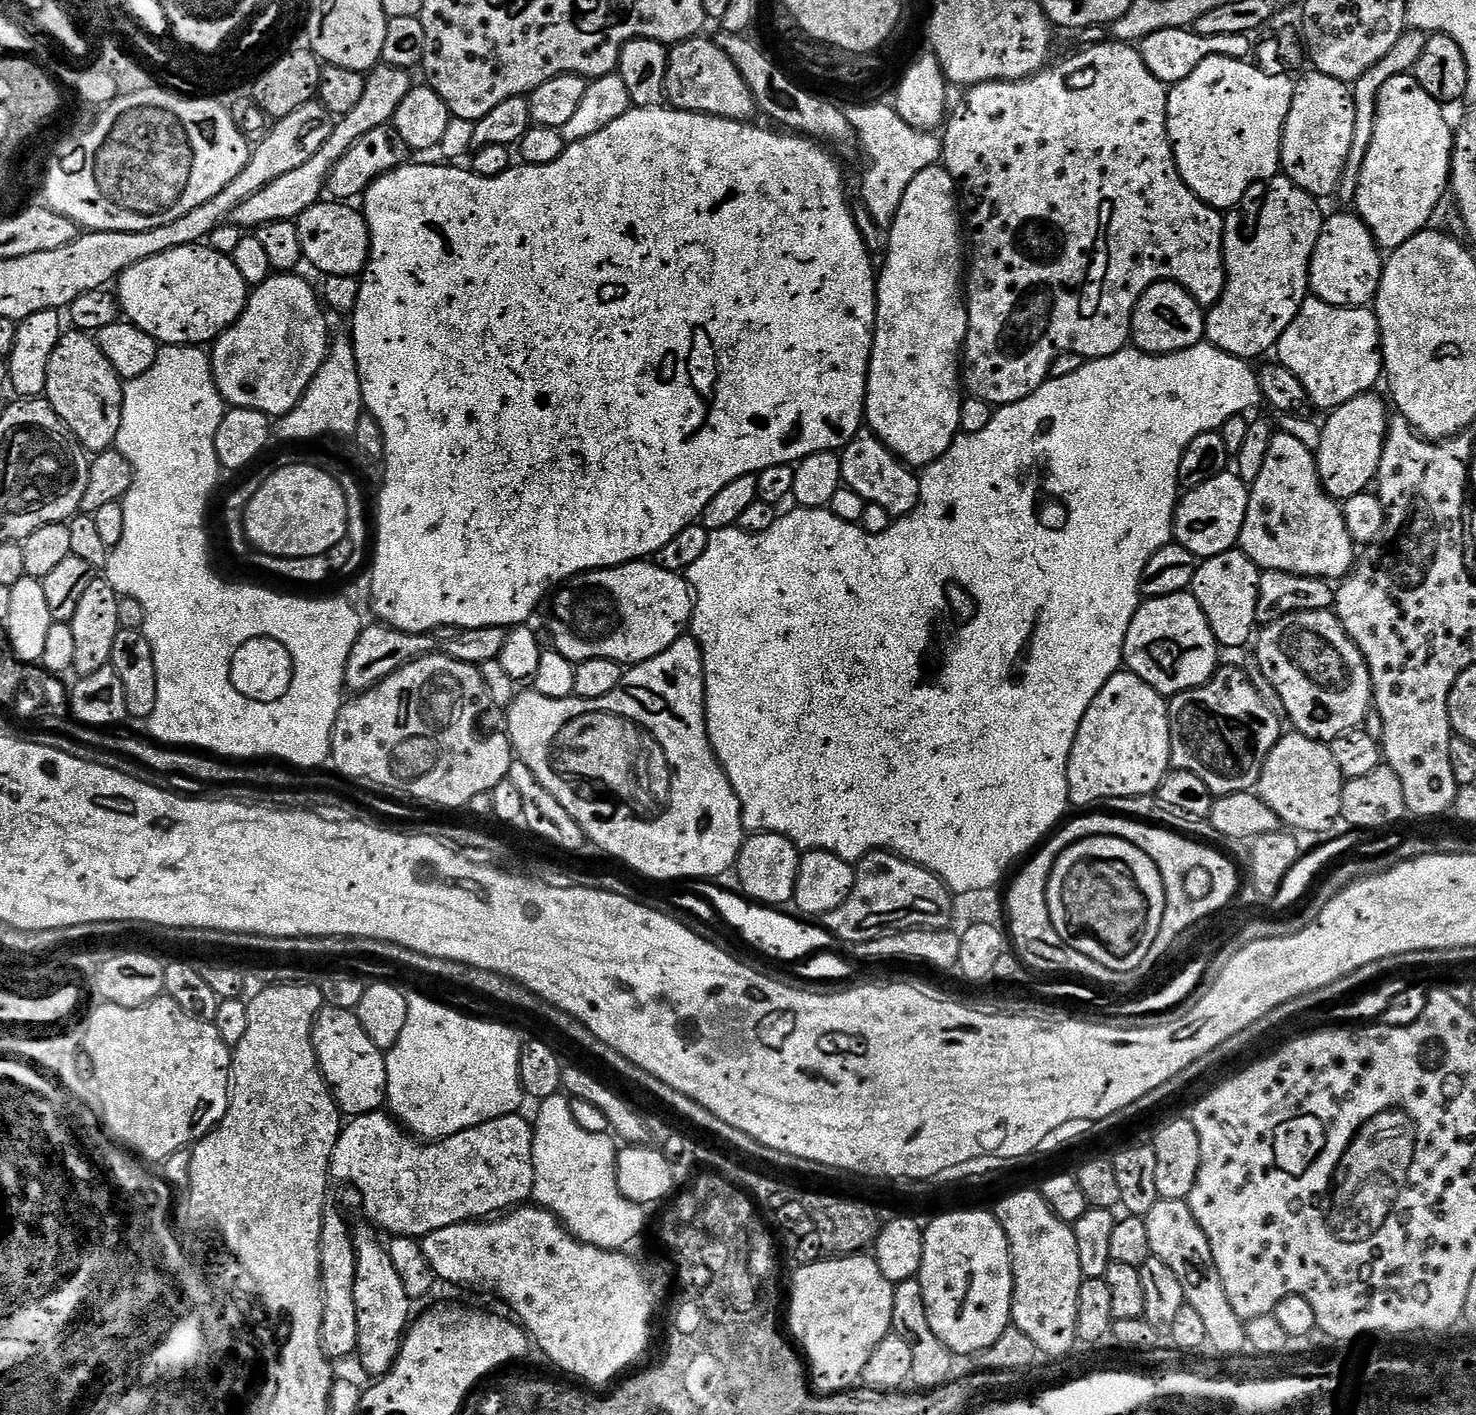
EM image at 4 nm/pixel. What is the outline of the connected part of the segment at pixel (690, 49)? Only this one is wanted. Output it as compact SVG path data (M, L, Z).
M704 39L681 40L668 48L665 101L679 112L704 112L727 120L751 121L758 109L750 86L746 86L746 78L742 78L730 54L719 48L715 39Z

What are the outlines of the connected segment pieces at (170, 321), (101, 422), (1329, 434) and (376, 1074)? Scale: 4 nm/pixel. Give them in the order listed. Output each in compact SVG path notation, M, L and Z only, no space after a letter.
M187 244L162 254L154 254L154 258L138 262L138 266L130 266L130 270L119 276L114 291L127 323L146 330L146 334L150 334L161 345L208 346L242 314L248 305L250 286L242 274L238 274L238 266L234 266L231 256L218 254L207 246Z
M68 330L61 335L50 356L46 386L43 395L48 404L66 422L66 426L78 438L89 454L107 452L118 438L118 426L122 426L125 381L106 362L106 354L96 345L87 332Z
M1370 391L1363 392L1358 398L1350 398L1350 402L1331 409L1327 413L1328 421L1323 421L1321 448L1314 453L1316 469L1320 471L1320 483L1337 502L1369 491L1380 469L1382 450L1388 437L1390 411L1386 400L1384 405L1383 398L1376 395L1375 391Z
M341 1008L320 1009L316 1024L312 1027L312 1041L324 1081L332 1089L341 1113L351 1118L367 1112L378 1112L385 1107L388 1098L388 1079L386 1078L385 1049L370 1042L370 1034L362 1028L353 1010Z

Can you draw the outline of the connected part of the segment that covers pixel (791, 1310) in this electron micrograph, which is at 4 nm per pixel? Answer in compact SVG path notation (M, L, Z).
M868 1254L815 1260L813 1264L801 1264L795 1270L792 1289L786 1292L786 1328L810 1369L810 1383L820 1394L851 1389L859 1381L870 1354L874 1354L874 1346L892 1331L894 1286Z

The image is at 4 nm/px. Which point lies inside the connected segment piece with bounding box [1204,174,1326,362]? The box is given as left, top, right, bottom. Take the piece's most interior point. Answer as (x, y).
(1268, 273)

